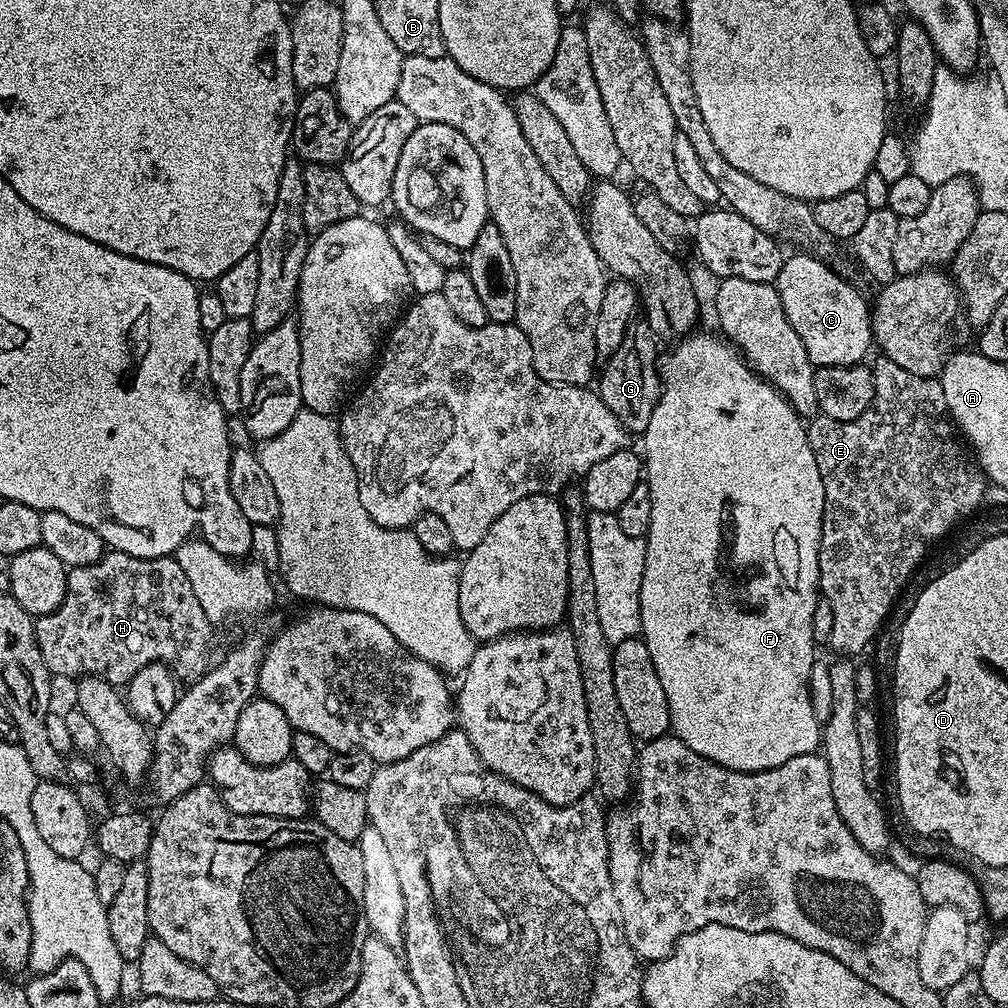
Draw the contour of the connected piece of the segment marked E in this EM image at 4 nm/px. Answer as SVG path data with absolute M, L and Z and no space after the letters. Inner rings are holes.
M877 360L872 368L874 398L863 414L854 418L856 424L852 421L828 424L828 416L817 414L807 425L810 446L814 452L820 452L818 468L824 468L822 480L828 480L828 492L824 496L840 500L840 504L856 516L856 520L822 518L818 550L819 595L830 602L833 611L830 644L848 658L856 658L879 636L891 617L893 604L917 570L919 560L927 554L928 547L942 539L956 520L970 515L986 500L986 477L954 431L940 383L910 374L910 370L902 370L898 362ZM868 516L884 516L884 520L868 520Z

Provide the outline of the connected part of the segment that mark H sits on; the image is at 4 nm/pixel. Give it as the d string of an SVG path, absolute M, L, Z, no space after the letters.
M108 550L105 551L98 562L87 564L86 566L78 566L77 568L68 568L66 598L62 598L62 602L56 607L55 612L51 612L45 616L35 617L34 623L36 625L38 650L46 662L49 673L56 678L59 678L59 676L72 676L71 678L101 676L106 682L117 686L124 686L127 685L134 674L138 674L138 670L142 670L142 666L146 666L147 664L163 662L180 678L183 678L183 676L188 676L187 678L199 678L203 676L210 667L208 651L212 648L212 632L214 632L214 625L210 622L210 618L206 618L206 610L202 610L202 606L198 603L198 597L195 596L190 582L186 579L186 574L182 570L182 566L178 566L178 562L171 555L160 556L160 554L154 554L149 560L143 560L142 558L131 556L125 552Z

